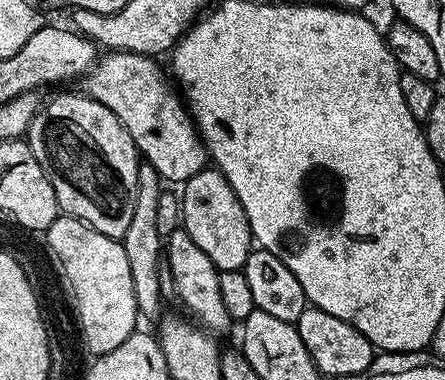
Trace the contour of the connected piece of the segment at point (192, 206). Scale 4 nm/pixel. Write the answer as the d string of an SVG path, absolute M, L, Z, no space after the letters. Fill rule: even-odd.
M205 169L190 177L182 185L182 198L179 200L182 212L182 227L188 235L210 257L217 271L238 271L243 268L254 247L252 230L242 209L242 201L230 189L230 181L215 169Z

